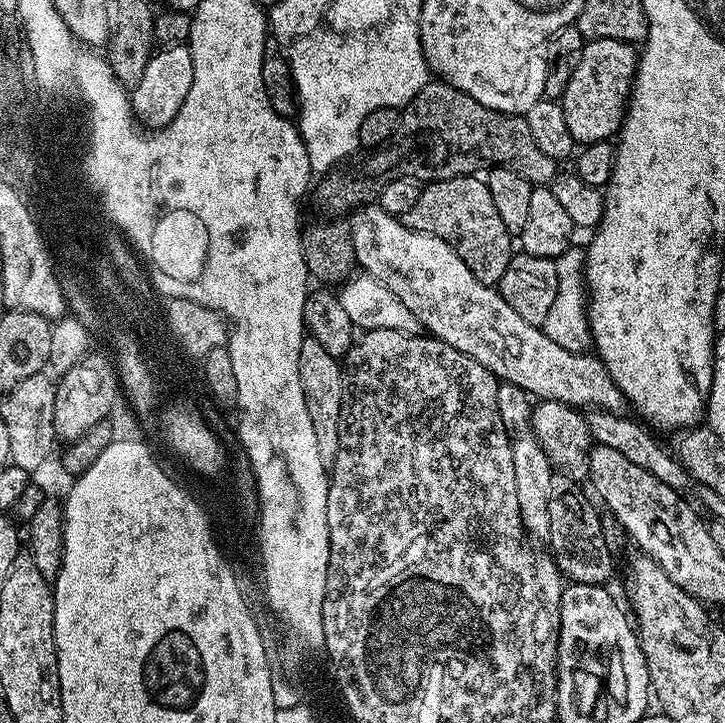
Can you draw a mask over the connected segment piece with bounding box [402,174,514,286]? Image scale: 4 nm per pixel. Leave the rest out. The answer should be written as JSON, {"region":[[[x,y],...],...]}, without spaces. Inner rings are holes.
{"region":[[[479,175],[455,176],[449,180],[432,180],[428,185],[419,189],[415,200],[402,213],[403,224],[422,233],[432,233],[441,240],[446,241],[456,252],[458,258],[469,268],[474,278],[481,283],[499,285],[502,274],[514,255],[514,236],[502,226],[502,218],[498,218],[498,210],[494,210],[494,198],[490,198],[487,183]]]}

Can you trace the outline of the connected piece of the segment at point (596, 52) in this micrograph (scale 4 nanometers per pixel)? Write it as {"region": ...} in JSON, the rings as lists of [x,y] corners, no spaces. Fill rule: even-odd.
{"region":[[[602,37],[589,39],[580,49],[580,55],[576,58],[576,64],[572,67],[572,73],[558,100],[561,114],[564,115],[566,130],[570,130],[573,141],[577,145],[598,144],[607,141],[609,139],[607,136],[611,132],[613,135],[614,120],[612,124],[612,116],[604,105],[604,99],[608,96],[607,90],[604,89],[604,79],[607,78],[612,64],[624,64],[628,59],[629,61],[633,59],[634,52],[631,52],[624,43],[623,39]]]}

